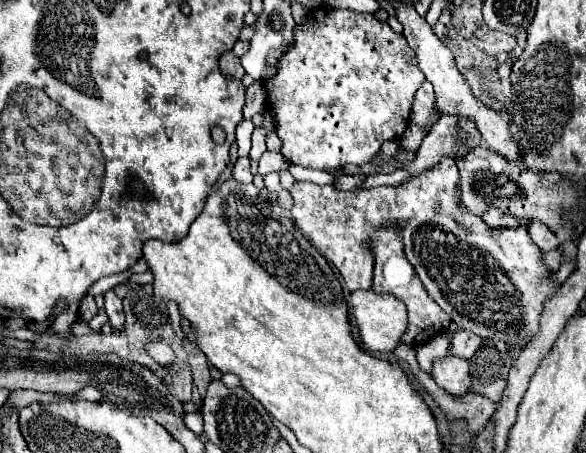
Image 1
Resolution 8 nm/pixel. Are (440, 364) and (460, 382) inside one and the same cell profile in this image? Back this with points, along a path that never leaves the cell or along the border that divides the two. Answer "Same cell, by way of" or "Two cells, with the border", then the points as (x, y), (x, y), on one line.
Same cell, by way of (450, 373)

